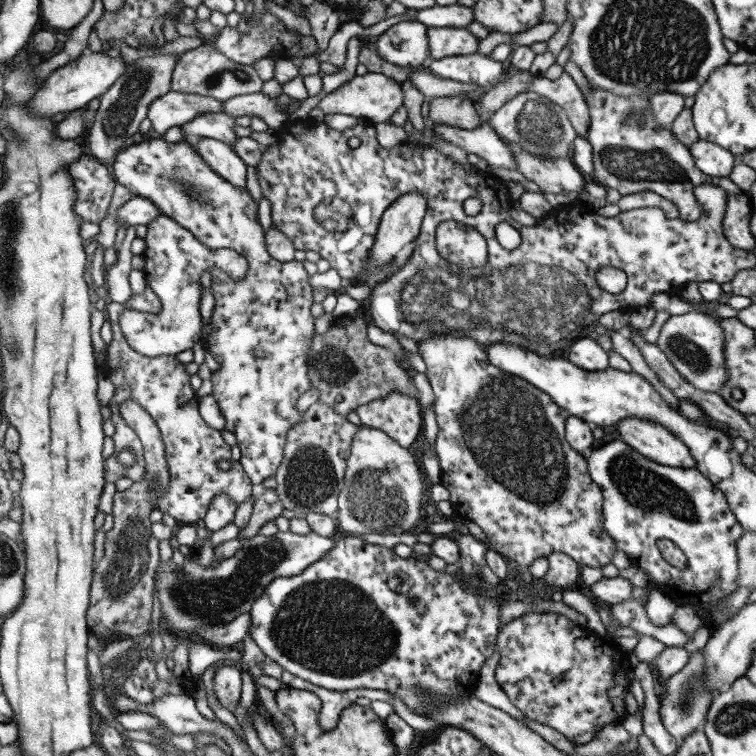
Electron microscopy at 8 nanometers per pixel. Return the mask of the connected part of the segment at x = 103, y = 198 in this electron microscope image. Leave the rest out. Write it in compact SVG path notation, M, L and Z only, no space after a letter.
M82 154L68 169L76 189L75 213L86 222L99 224L110 206L116 180L110 167Z

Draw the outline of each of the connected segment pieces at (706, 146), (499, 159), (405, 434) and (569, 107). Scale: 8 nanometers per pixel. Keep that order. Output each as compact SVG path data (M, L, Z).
M700 138L689 146L689 151L695 165L710 177L728 177L734 165L738 163L729 150Z
M484 122L478 128L466 130L444 123L434 123L434 134L441 140L455 144L467 154L485 158L492 169L516 169L517 164L510 147L501 141L499 134Z
M390 392L356 411L362 425L383 430L404 449L409 449L424 429L419 399L404 393Z
M564 71L556 80L547 79L545 76L534 76L528 91L549 97L551 102L558 104L564 110L578 136L587 136L590 120L588 105L575 80L567 72Z

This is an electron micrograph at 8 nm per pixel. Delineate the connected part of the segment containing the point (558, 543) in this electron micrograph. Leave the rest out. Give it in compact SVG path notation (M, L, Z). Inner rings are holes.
M434 334L425 336L422 342L418 343L418 350L420 351L419 355L426 362L426 377L435 396L433 409L439 428L435 446L439 465L442 468L440 483L449 490L449 500L453 508L452 516L461 517L463 521L478 524L486 533L488 537L487 544L490 548L504 557L508 556L508 558L515 560L525 571L536 558L547 557L552 553L570 555L579 564L580 568L594 566L594 568L602 569L606 564L610 564L617 548L616 543L604 526L602 489L595 482L592 482L588 472L587 458L574 451L566 441L563 424L569 417L569 412L564 408L560 408L548 394L542 393L522 378L516 378L516 376L492 366L487 358L486 350L482 350L472 338L460 338L459 335Z

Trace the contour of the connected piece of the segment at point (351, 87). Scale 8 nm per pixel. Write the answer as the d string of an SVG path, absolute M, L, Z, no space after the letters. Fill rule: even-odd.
M368 72L362 76L355 75L351 81L328 93L318 102L317 107L325 115L344 114L371 124L389 122L390 117L403 106L404 92L408 87L413 86L409 86L408 83L399 83L382 73Z

